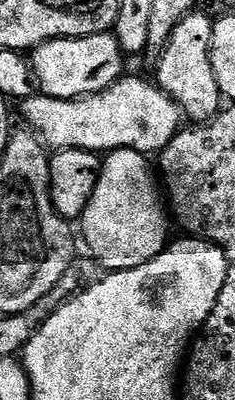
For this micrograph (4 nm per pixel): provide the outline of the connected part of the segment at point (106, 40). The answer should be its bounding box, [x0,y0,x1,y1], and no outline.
[28,32,124,100]

